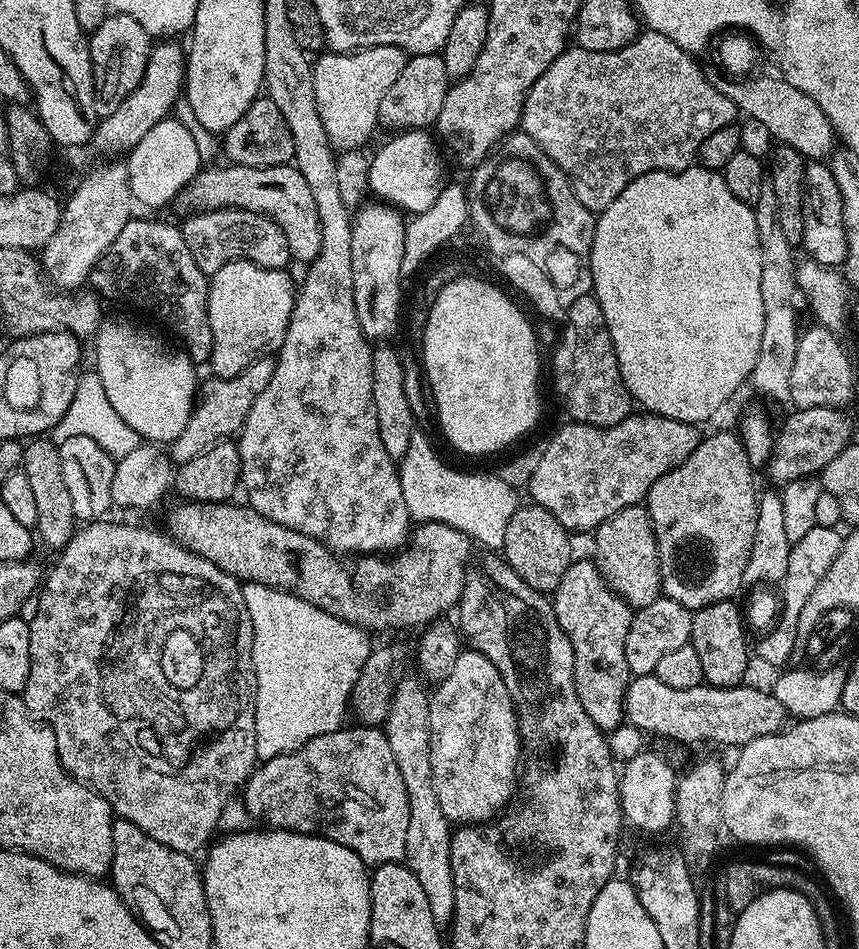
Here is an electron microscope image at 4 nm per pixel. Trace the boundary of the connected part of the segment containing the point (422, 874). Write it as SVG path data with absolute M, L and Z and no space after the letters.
M419 679L403 680L395 685L388 717L382 725L390 742L390 750L394 753L394 762L398 762L402 782L406 782L406 798L410 798L410 826L406 826L403 863L407 864L414 878L418 878L426 893L430 901L430 914L434 914L437 924L444 926L454 914L454 874L450 866L453 829L442 814L442 806L438 806L438 794L434 794L434 782L430 774L429 695L424 692L425 685Z

